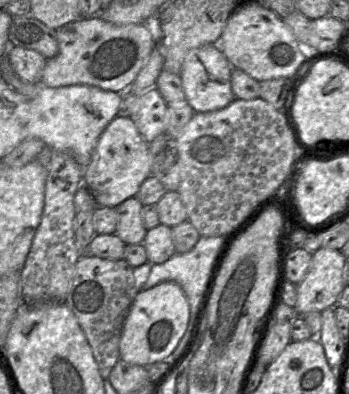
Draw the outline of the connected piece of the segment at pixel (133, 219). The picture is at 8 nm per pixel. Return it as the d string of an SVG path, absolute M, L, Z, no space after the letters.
M130 197L115 209L118 223L115 234L125 244L143 244L147 229L141 216L142 204L136 197Z

